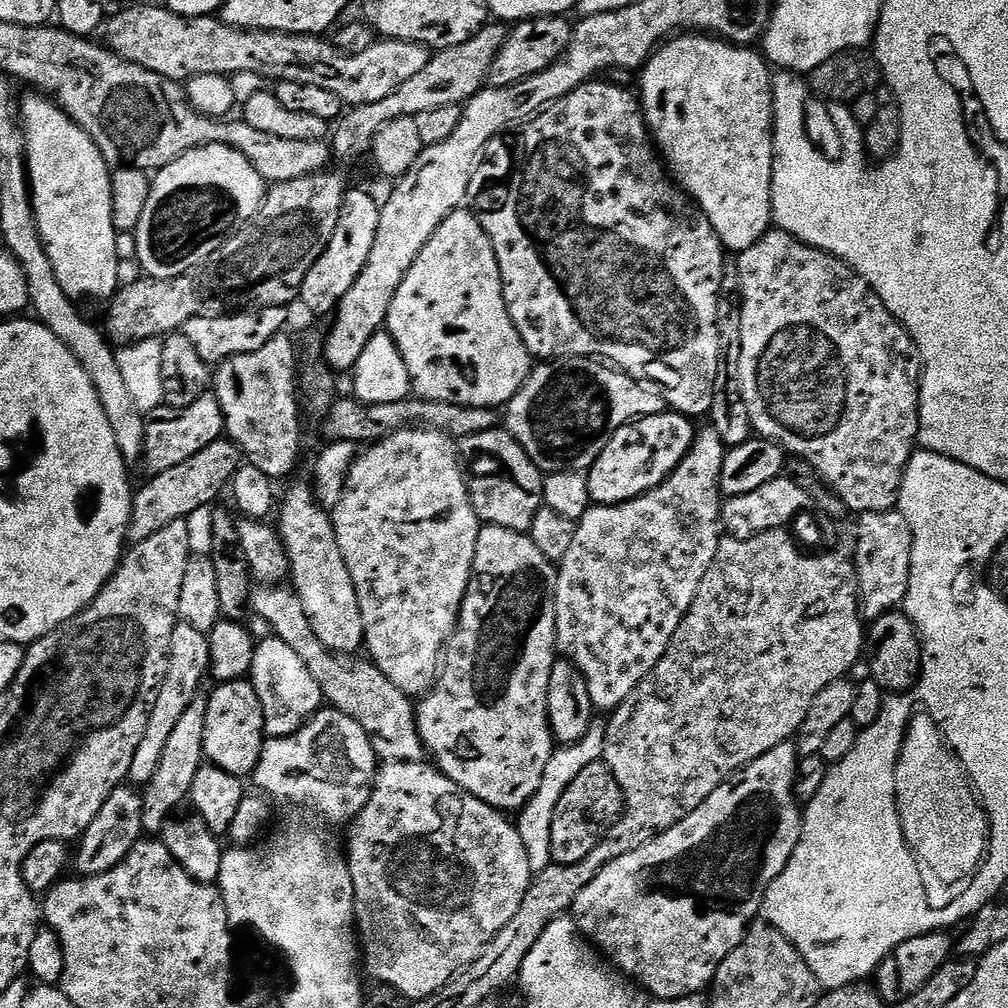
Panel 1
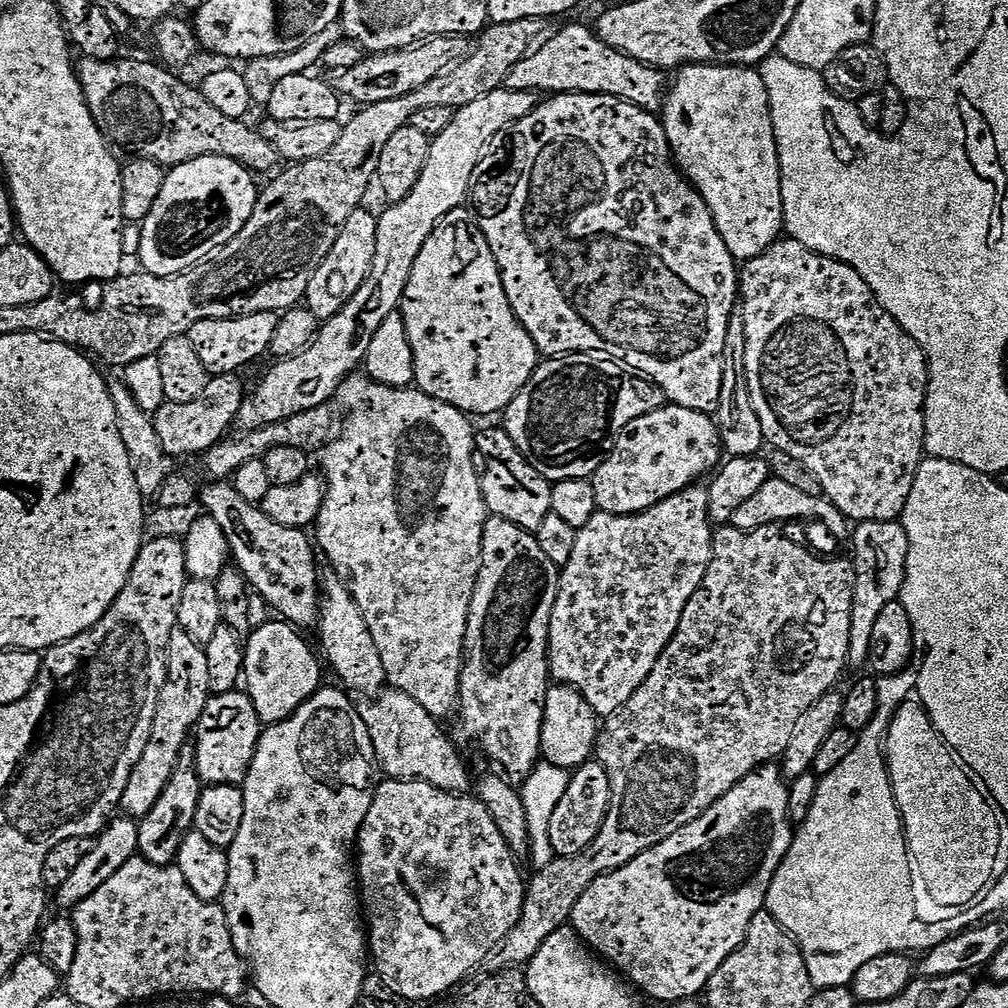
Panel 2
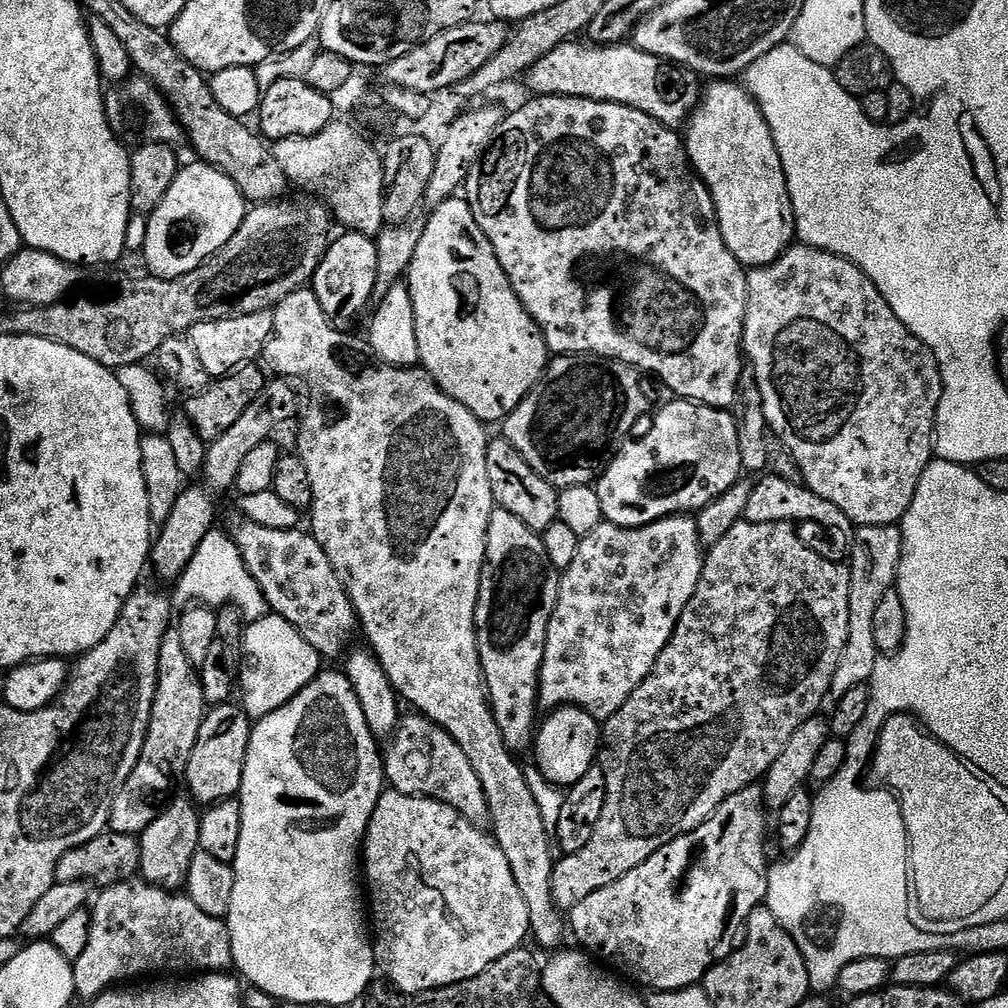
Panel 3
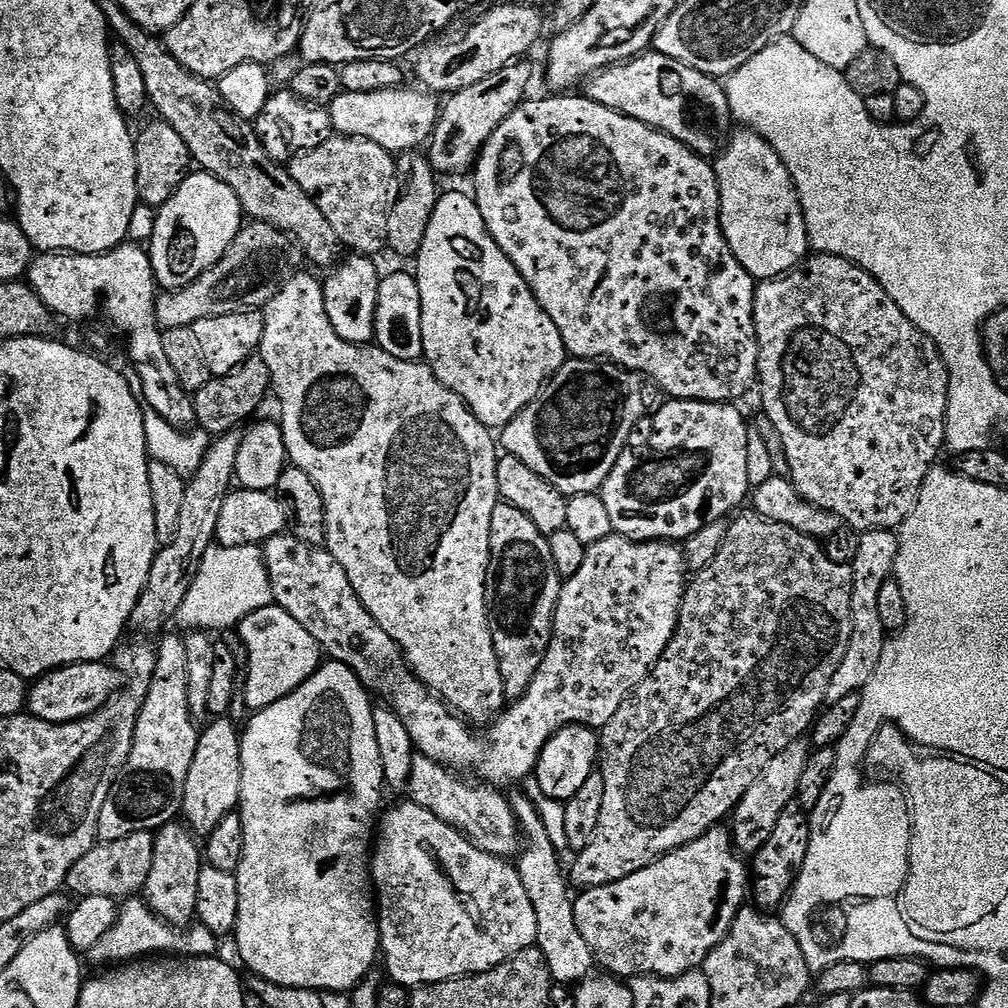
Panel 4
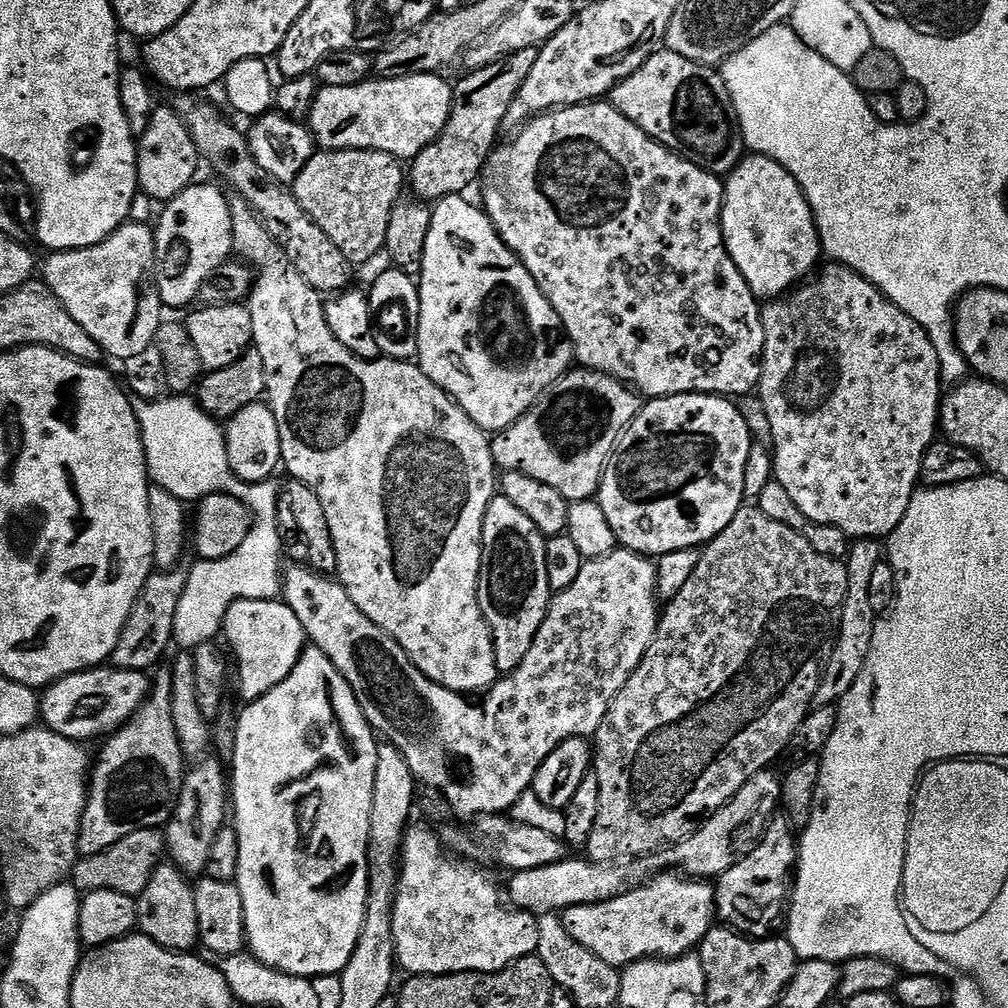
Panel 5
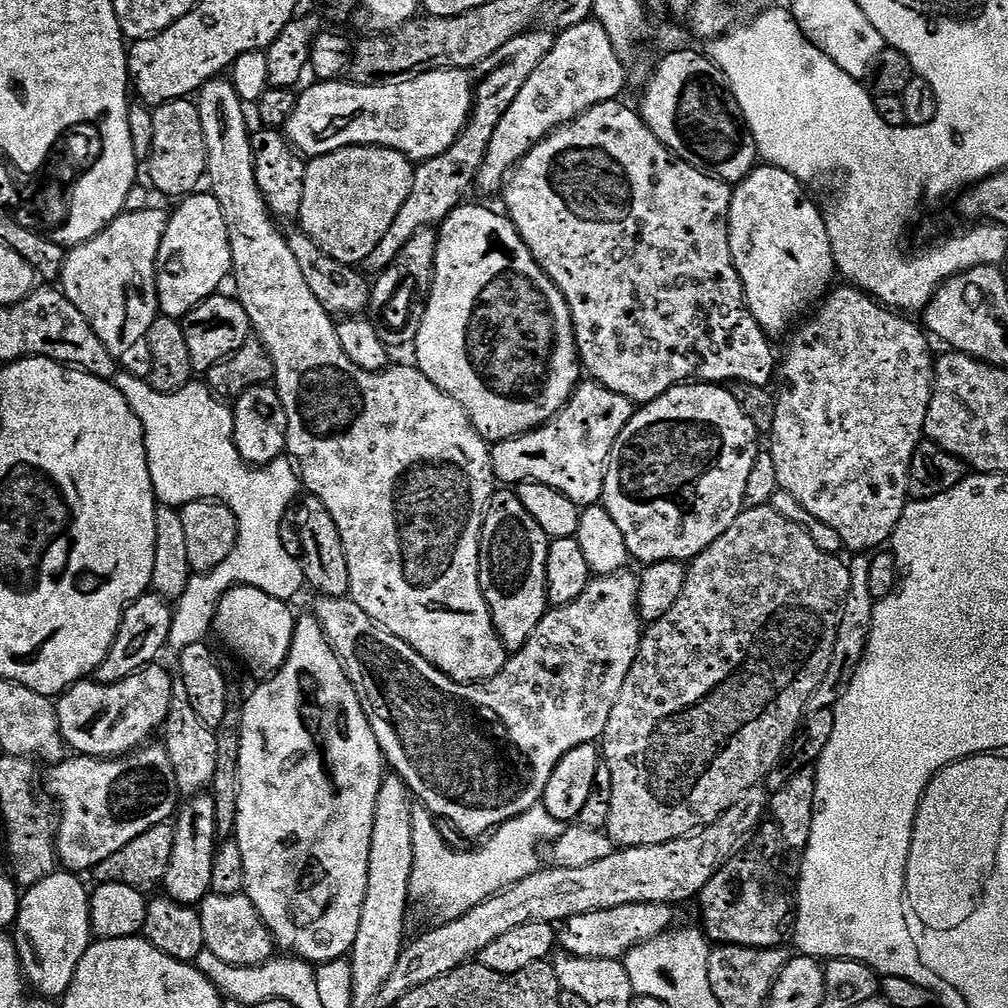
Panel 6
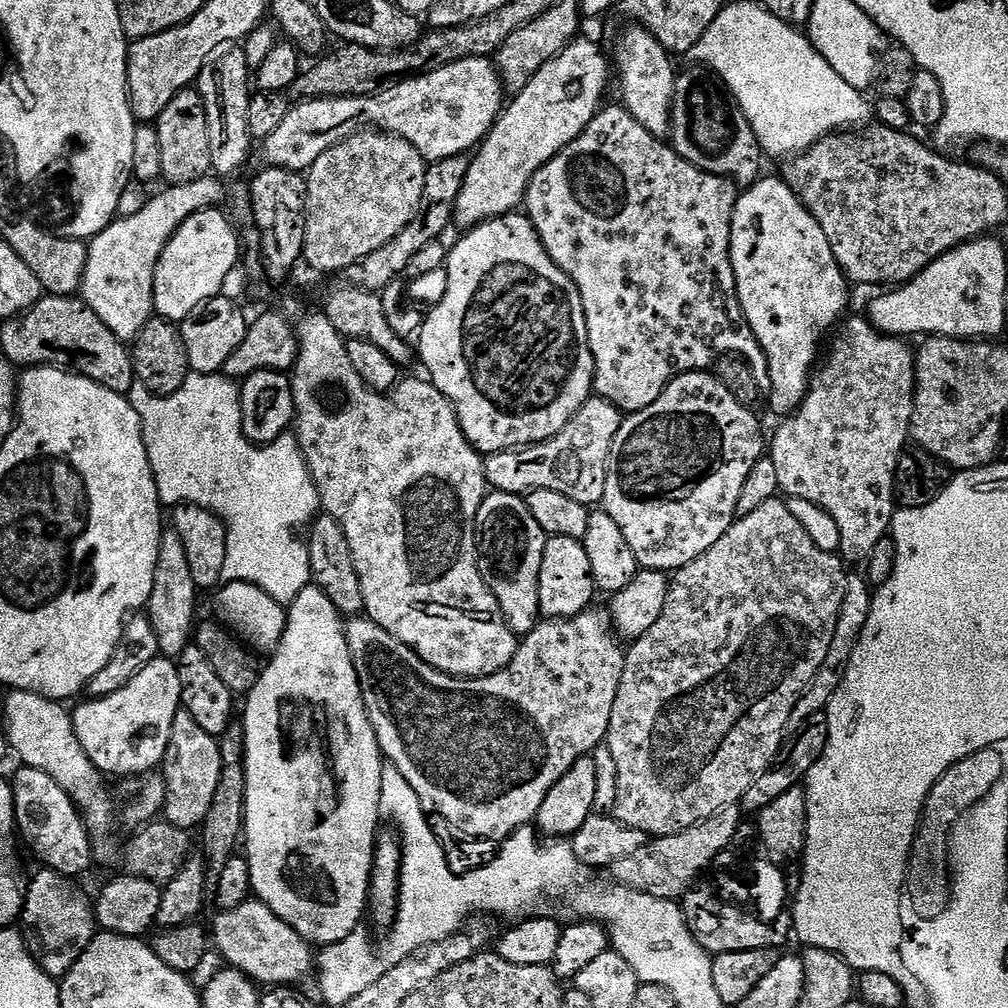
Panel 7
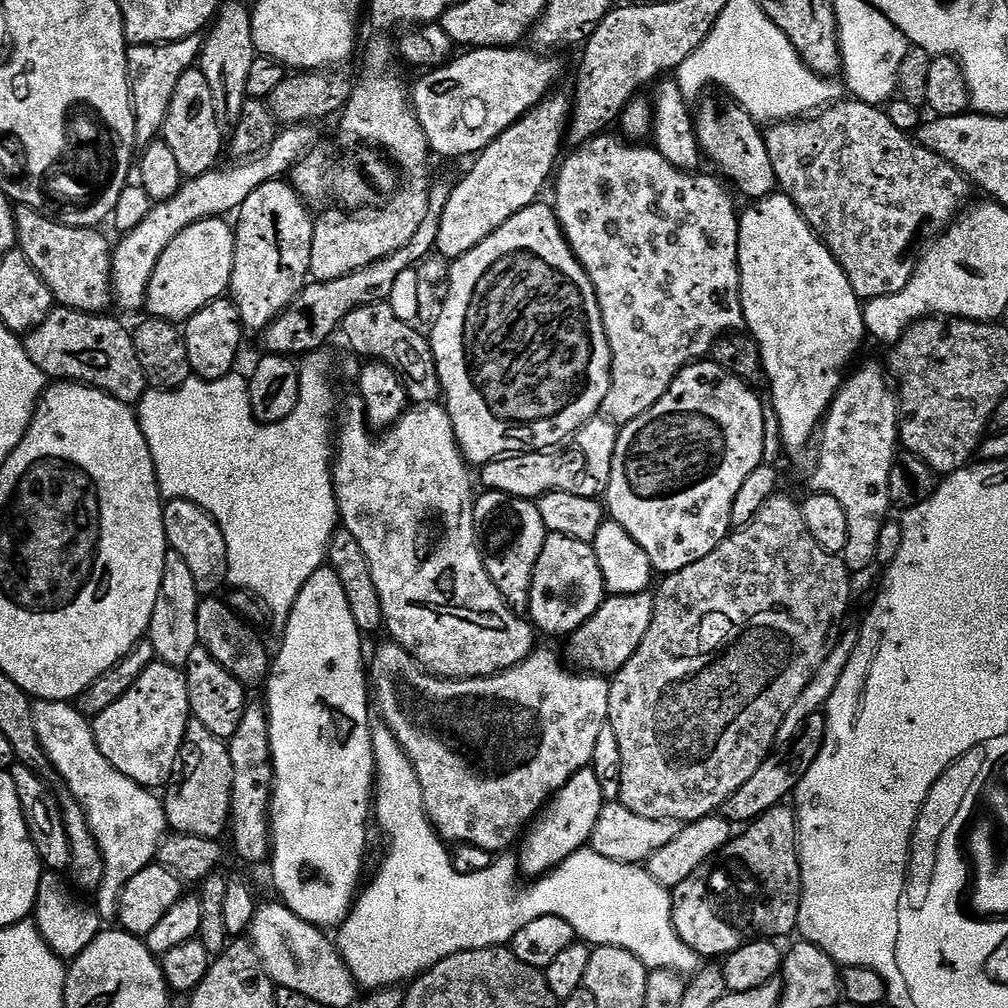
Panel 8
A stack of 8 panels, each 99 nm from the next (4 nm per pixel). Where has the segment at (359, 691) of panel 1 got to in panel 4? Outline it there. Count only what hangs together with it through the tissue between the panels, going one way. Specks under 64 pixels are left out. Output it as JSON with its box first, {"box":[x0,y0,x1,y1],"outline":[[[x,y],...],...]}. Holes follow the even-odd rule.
{"box":[407,754,522,858],"outline":[[[416,754],[412,757],[407,792],[407,799],[411,803],[422,806],[430,810],[430,814],[442,818],[442,822],[460,831],[471,844],[478,846],[478,850],[486,850],[486,854],[494,854],[501,858],[517,855],[522,844],[520,828],[516,824],[516,815],[512,813],[509,797],[503,796],[499,787],[473,782],[459,771],[449,768],[447,764],[439,764]]]}

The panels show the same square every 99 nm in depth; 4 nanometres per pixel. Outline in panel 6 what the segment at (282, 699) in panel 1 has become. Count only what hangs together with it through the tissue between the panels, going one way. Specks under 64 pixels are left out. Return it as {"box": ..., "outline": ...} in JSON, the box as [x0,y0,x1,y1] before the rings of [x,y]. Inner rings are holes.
{"box":[214,584,297,678],"outline":[[[237,584],[229,592],[225,592],[222,599],[216,607],[214,617],[215,635],[220,635],[220,640],[232,652],[237,652],[244,659],[244,664],[252,672],[257,672],[260,678],[267,678],[280,669],[286,662],[286,658],[290,654],[292,639],[296,630],[297,617],[292,616],[292,612],[287,603],[278,598],[274,598],[270,594],[266,594],[257,588],[251,588],[245,584]]]}

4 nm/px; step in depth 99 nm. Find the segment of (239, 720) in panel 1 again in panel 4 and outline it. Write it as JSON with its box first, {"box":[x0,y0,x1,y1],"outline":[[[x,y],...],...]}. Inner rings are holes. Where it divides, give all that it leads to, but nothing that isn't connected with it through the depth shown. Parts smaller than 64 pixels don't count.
{"box":[182,718,242,838],"outline":[[[216,718],[208,729],[200,732],[200,745],[194,750],[194,762],[190,762],[190,774],[186,774],[186,786],[182,798],[183,823],[187,824],[192,835],[197,838],[207,838],[226,818],[228,812],[234,812],[240,806],[240,791],[242,790],[242,758],[240,757],[239,727],[231,724],[231,719]]]}

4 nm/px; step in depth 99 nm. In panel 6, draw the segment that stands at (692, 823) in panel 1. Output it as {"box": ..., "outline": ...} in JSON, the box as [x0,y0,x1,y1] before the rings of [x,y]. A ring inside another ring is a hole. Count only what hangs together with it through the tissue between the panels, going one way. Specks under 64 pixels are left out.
{"box":[558,904,674,960],"outline":[[[627,904],[614,910],[574,914],[574,918],[563,921],[558,944],[570,956],[591,960],[620,960],[631,948],[653,940],[661,932],[671,929],[674,924],[672,912],[674,908],[671,904]]]}

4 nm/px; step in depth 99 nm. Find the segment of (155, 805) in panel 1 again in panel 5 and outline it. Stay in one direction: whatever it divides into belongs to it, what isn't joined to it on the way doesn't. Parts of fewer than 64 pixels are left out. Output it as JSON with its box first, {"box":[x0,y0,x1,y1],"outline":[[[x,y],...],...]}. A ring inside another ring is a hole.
{"box":[136,862,200,954],"outline":[[[161,862],[156,867],[154,878],[150,878],[146,890],[138,898],[136,919],[143,935],[149,936],[151,940],[158,942],[158,946],[169,948],[172,952],[188,954],[195,949],[192,947],[200,944],[196,890],[179,864]]]}

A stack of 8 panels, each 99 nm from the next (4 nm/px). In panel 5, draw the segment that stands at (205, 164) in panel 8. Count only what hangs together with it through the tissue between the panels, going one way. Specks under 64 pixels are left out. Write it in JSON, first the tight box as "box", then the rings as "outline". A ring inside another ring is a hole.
{"box":[136,106,200,201],"outline":[[[170,106],[157,107],[150,118],[150,126],[138,136],[136,179],[139,191],[152,200],[170,201],[182,194],[182,190],[192,187],[200,164],[200,149],[179,114]]]}

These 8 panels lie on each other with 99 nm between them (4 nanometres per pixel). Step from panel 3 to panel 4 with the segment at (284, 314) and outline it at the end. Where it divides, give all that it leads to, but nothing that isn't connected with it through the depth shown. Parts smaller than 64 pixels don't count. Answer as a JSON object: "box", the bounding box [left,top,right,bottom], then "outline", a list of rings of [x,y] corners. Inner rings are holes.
{"box":[259,279,594,986],"outline":[[[289,279],[280,289],[280,293],[265,304],[264,329],[259,355],[266,362],[266,370],[270,370],[272,379],[271,391],[276,392],[276,400],[280,403],[278,423],[284,431],[284,441],[288,451],[291,467],[306,470],[314,486],[322,494],[326,522],[324,538],[328,552],[346,570],[346,578],[350,578],[350,586],[358,594],[362,606],[390,634],[390,638],[404,653],[409,668],[416,673],[421,682],[432,689],[449,708],[455,710],[465,721],[476,726],[484,726],[496,719],[506,707],[502,670],[498,666],[498,654],[494,654],[494,642],[488,629],[488,603],[486,602],[486,578],[490,562],[490,522],[494,518],[494,510],[501,503],[496,477],[498,444],[493,433],[469,410],[464,399],[454,394],[441,382],[427,363],[415,360],[393,358],[382,349],[367,344],[351,344],[342,338],[330,326],[330,318],[326,318],[326,302],[324,286],[318,279]],[[516,791],[511,793],[510,803],[512,813],[516,815],[516,824],[520,828],[522,847],[515,861],[517,864],[514,864],[514,872],[520,877],[522,886],[526,886],[526,894],[530,894],[530,902],[534,906],[534,918],[538,918],[535,947],[542,950],[557,985],[576,986],[593,975],[594,957],[590,946],[586,946],[586,938],[578,934],[574,918],[574,896],[573,893],[568,893],[570,884],[565,873],[564,876],[560,873],[557,841],[548,833],[548,827],[542,822],[536,803],[523,791]]]}

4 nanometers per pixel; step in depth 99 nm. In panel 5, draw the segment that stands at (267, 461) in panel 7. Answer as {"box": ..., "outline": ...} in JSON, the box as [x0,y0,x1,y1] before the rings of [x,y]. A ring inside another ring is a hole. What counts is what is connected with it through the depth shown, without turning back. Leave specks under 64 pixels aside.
{"box":[135,394,282,650],"outline":[[[168,394],[163,399],[144,400],[135,405],[136,416],[140,420],[140,432],[144,436],[144,453],[148,459],[148,475],[151,483],[157,488],[170,490],[179,500],[185,502],[199,501],[214,492],[227,492],[229,496],[238,498],[254,513],[254,523],[250,534],[246,534],[246,542],[221,560],[197,559],[193,568],[187,569],[188,581],[186,590],[182,590],[182,602],[178,602],[178,610],[174,614],[174,630],[172,639],[184,650],[194,650],[200,644],[215,641],[221,635],[226,618],[226,610],[239,600],[274,600],[282,592],[282,533],[276,523],[276,507],[280,501],[281,485],[275,479],[263,480],[257,484],[247,484],[239,480],[230,466],[228,442],[221,421],[209,412],[205,412],[199,403],[188,394]]]}

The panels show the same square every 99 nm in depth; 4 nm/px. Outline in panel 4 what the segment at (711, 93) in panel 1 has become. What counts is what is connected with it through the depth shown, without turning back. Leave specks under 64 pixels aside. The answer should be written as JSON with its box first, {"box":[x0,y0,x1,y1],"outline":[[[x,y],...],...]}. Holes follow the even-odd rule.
{"box":[714,131,810,282],"outline":[[[733,131],[714,160],[716,180],[720,184],[720,225],[734,258],[738,258],[738,262],[751,274],[752,279],[757,282],[775,280],[801,264],[809,255],[810,241],[806,230],[808,219],[804,217],[796,193],[796,183],[782,158],[759,132],[744,131]]]}

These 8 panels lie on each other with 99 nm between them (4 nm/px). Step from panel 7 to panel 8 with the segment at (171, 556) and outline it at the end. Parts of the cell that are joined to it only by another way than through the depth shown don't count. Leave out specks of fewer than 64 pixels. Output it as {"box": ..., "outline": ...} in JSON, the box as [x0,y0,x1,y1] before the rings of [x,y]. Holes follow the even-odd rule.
{"box":[147,551,201,669],"outline":[[[168,551],[166,554],[166,566],[162,574],[162,590],[158,594],[158,606],[154,606],[154,614],[150,618],[147,643],[154,646],[156,660],[162,664],[173,664],[178,669],[187,665],[190,654],[200,643],[198,638],[198,606],[201,595],[194,586],[194,577],[186,562],[178,558],[178,554]]]}

